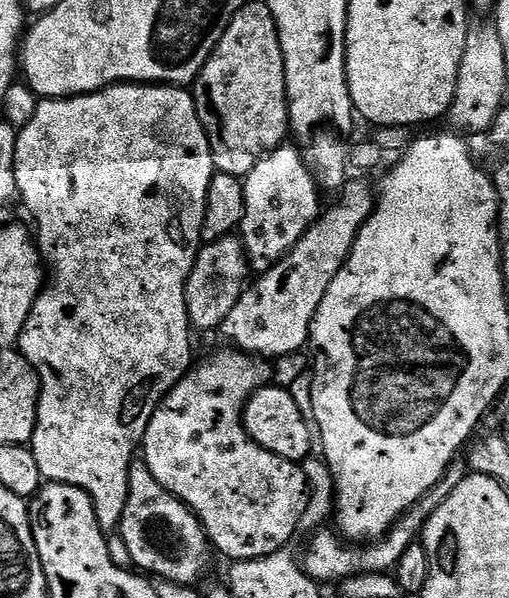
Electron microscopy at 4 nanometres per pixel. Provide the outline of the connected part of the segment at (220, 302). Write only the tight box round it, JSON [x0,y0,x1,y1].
[186,236,248,331]

